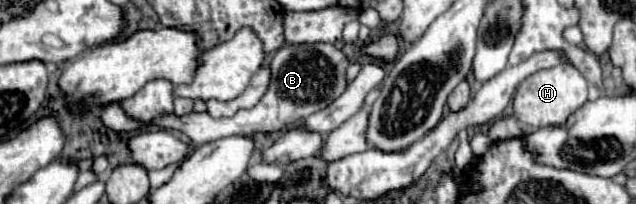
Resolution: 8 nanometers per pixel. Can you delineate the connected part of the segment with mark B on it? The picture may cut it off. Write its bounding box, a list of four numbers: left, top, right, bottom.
[152,43,348,147]

